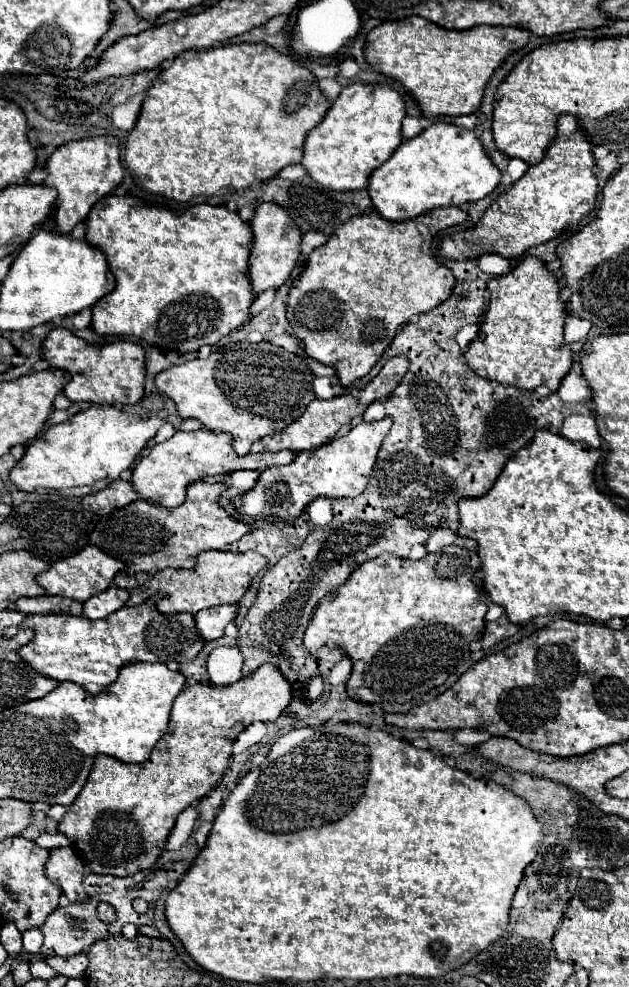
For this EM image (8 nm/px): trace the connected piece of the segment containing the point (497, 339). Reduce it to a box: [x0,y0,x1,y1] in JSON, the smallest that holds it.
[463,256,573,392]

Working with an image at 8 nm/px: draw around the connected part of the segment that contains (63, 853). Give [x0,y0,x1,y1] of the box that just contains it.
[45,846,87,902]

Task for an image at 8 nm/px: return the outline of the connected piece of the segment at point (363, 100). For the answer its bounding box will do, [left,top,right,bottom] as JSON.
[301,84,405,190]

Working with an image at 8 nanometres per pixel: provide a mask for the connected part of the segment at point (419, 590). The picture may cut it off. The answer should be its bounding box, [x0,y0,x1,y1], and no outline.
[303,546,487,706]

